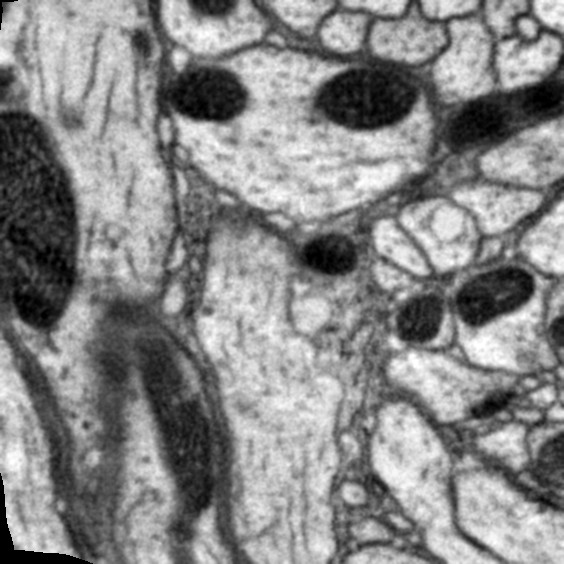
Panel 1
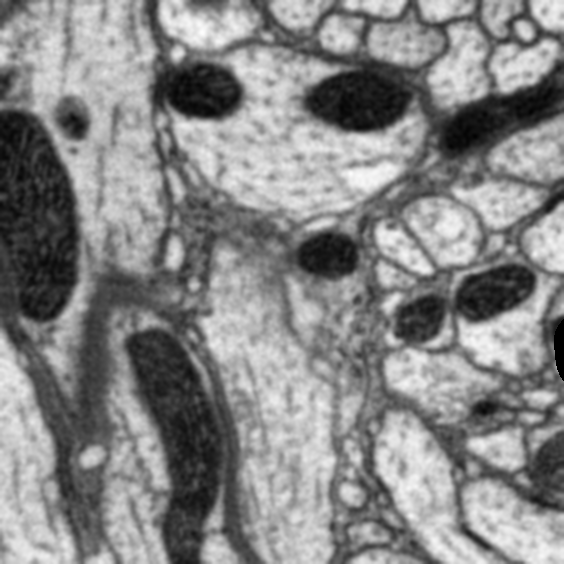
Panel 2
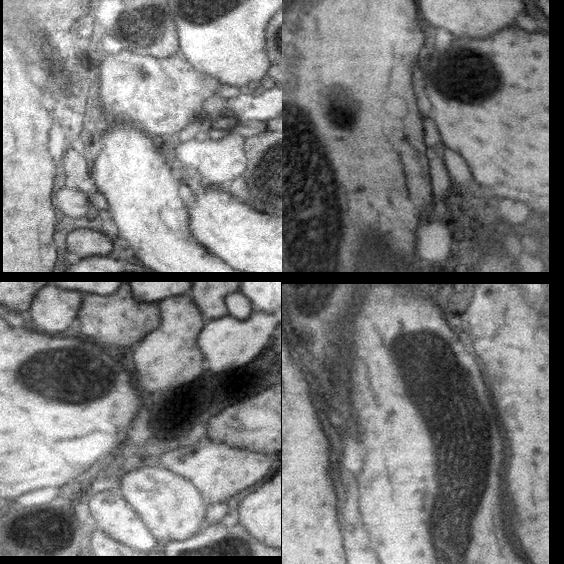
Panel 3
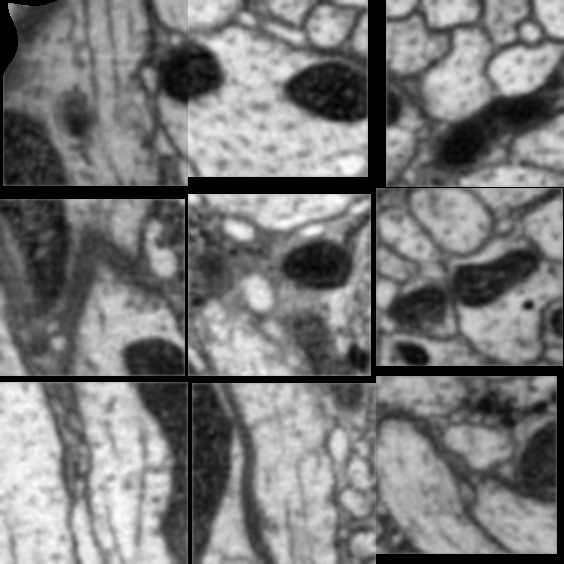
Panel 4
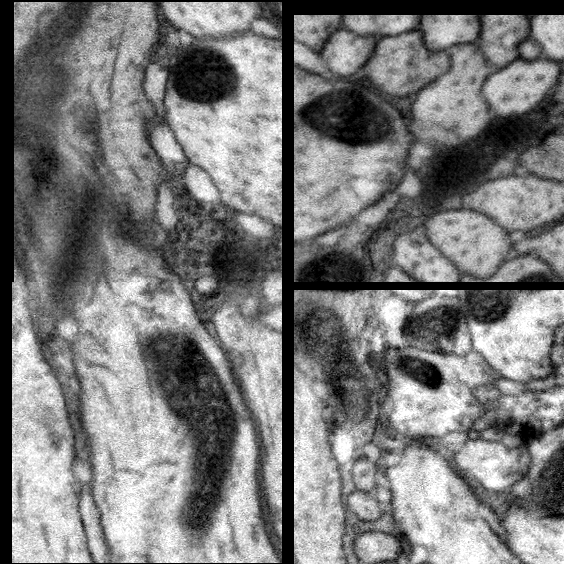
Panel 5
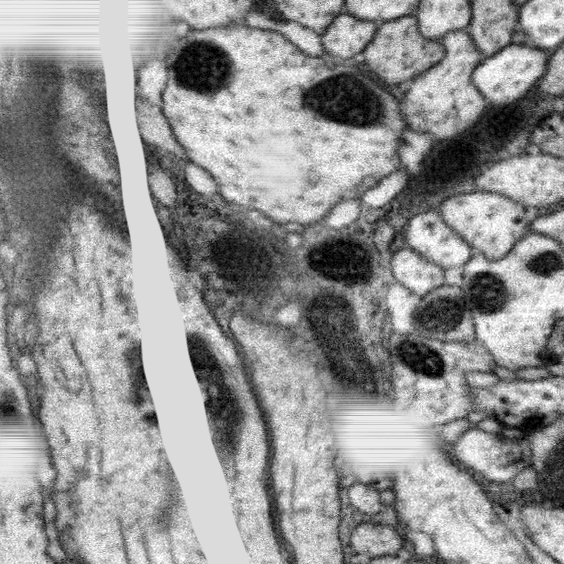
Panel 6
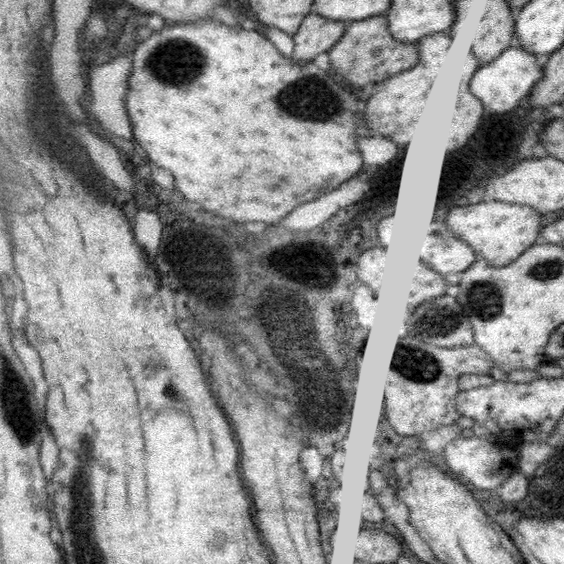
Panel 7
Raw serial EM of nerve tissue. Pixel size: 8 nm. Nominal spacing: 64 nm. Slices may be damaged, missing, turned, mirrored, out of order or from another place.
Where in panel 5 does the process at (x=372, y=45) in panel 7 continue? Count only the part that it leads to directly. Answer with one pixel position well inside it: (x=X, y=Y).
(x=401, y=65)

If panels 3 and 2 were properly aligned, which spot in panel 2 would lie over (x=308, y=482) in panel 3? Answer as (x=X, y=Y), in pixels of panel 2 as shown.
(x=42, y=480)

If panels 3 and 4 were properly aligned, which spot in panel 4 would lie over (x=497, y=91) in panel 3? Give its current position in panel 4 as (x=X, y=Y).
(x=222, y=91)

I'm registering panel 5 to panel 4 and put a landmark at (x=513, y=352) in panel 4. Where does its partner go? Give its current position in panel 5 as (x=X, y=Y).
(x=525, y=370)

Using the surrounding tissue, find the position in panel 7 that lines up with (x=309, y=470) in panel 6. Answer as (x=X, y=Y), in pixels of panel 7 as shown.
(x=282, y=469)

